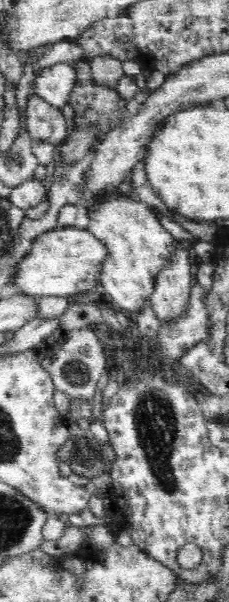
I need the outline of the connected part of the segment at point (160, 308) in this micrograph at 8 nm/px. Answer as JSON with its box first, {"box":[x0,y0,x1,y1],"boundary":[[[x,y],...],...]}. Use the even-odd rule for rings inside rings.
{"box":[150,242,193,323],"boundary":[[[180,242],[171,265],[157,275],[156,289],[150,298],[154,316],[162,323],[181,319],[192,301],[193,275],[187,250]]]}

